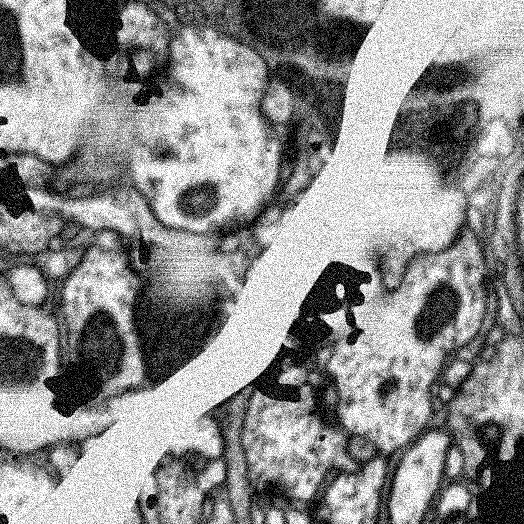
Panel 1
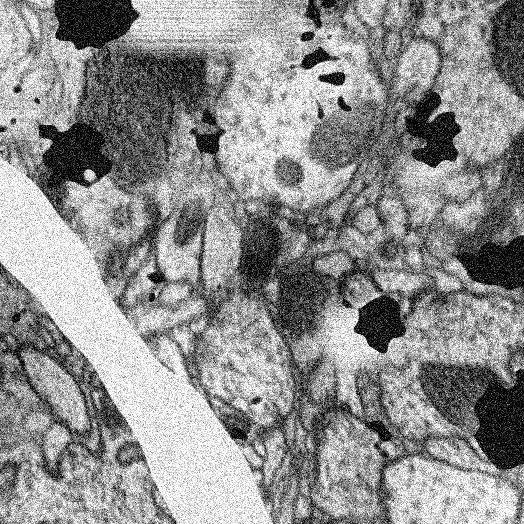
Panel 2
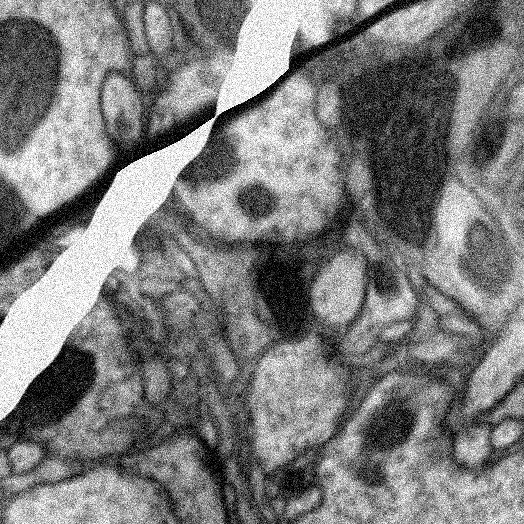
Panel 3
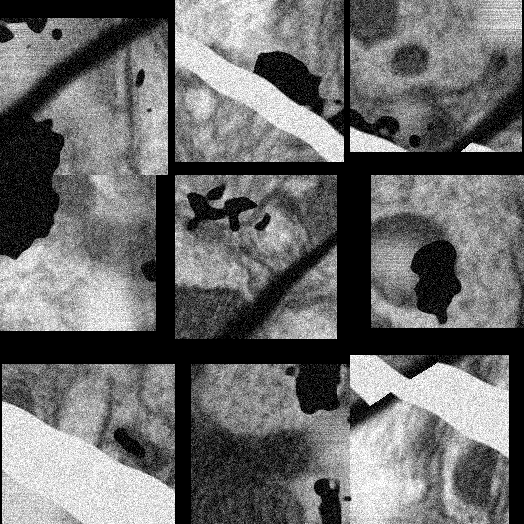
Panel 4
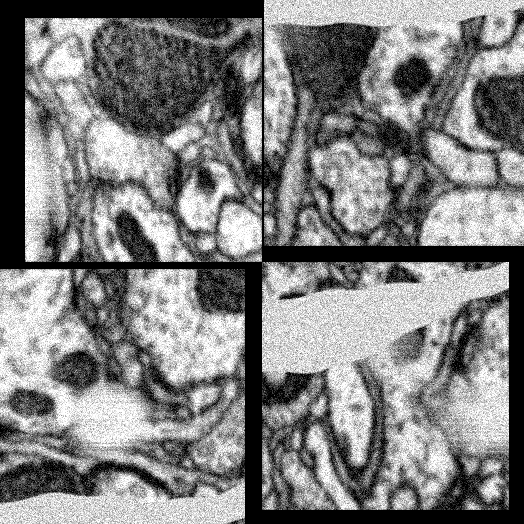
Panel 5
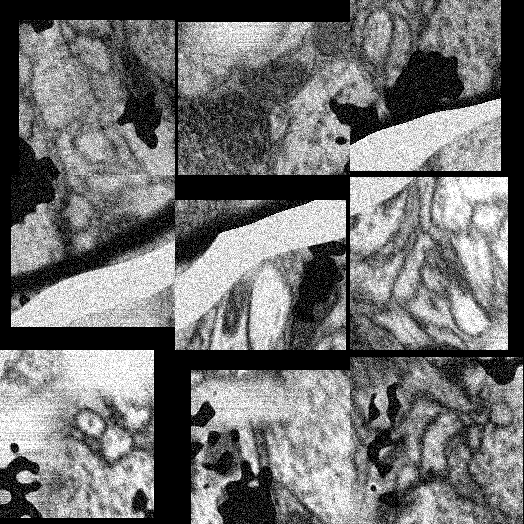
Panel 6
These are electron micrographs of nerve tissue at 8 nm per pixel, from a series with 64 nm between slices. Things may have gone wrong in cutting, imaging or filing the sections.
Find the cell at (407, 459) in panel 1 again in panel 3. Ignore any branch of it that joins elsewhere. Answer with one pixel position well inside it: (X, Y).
(505, 363)

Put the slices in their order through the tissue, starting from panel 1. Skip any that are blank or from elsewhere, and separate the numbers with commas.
1, 5, 4, 2, 6, 3

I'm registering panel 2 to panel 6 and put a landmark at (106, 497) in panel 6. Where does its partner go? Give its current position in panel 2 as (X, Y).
(51, 485)

